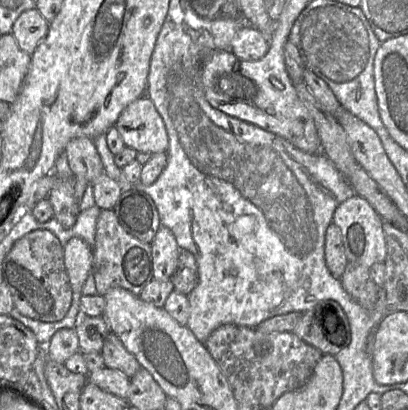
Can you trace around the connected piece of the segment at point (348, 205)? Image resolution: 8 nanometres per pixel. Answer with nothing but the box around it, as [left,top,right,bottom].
[332,194,387,268]

